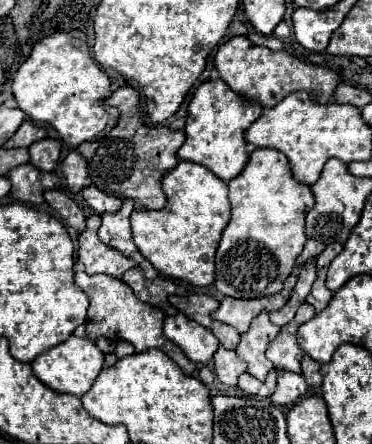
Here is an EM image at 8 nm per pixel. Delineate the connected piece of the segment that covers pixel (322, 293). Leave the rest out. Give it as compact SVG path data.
M321 268L321 270L317 272L317 280L313 282L313 288L311 288L309 296L307 296L307 302L309 302L317 312L321 312L321 310L329 304L329 300L331 300L331 296L333 296L333 292L327 290L327 286L325 286L325 274L327 274L327 268Z

